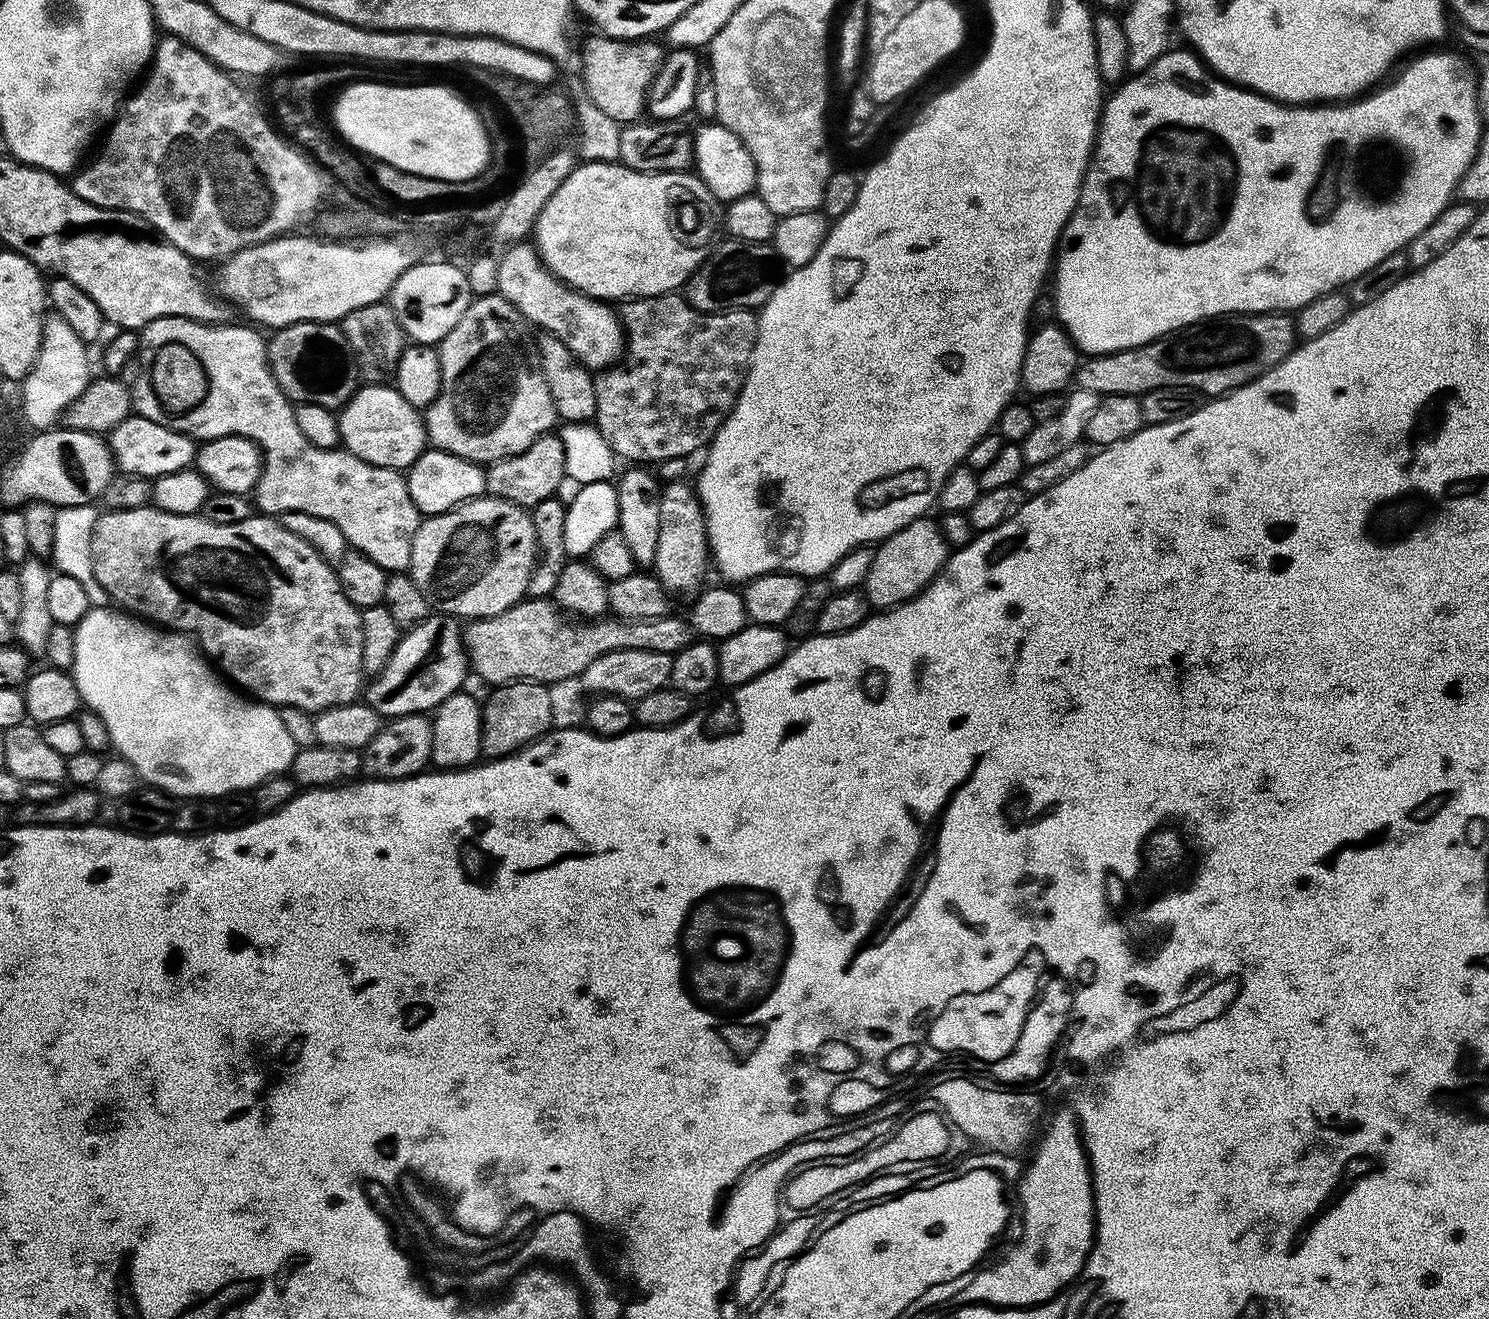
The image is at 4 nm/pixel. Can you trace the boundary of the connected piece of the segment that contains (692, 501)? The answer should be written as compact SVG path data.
M684 478L669 480L660 489L662 515L658 525L658 554L654 554L651 567L656 579L669 594L695 593L705 583L703 580L708 568L710 572L708 527L704 521L704 508L700 505L695 487L686 481Z

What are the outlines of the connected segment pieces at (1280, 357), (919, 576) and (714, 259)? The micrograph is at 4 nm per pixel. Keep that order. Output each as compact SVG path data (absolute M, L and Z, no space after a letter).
M1250 312L1225 316L1192 324L1188 328L1160 336L1137 348L1111 352L1105 356L1087 357L1076 369L1074 384L1076 388L1099 392L1101 396L1122 394L1139 398L1150 390L1159 388L1193 388L1205 397L1215 398L1230 393L1243 384L1249 384L1263 372L1269 372L1274 366L1281 364L1297 344L1296 322L1291 315L1283 312Z
M923 516L908 523L894 535L881 541L875 549L874 562L864 583L864 593L869 605L878 610L887 610L911 600L931 584L944 567L950 549L940 532L939 525Z
M725 239L725 244L717 243L714 251L708 259L693 272L692 277L682 289L682 295L687 300L691 308L696 308L699 312L726 312L729 308L751 308L759 310L763 308L765 302L774 294L778 283L776 276L776 264L778 257L775 248L771 243L755 244L745 240Z

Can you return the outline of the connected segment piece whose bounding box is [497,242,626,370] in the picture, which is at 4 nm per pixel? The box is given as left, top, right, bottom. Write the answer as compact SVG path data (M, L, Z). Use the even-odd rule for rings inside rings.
M516 242L505 247L498 261L498 294L512 303L529 325L537 324L537 329L562 338L589 370L605 370L621 361L626 337L615 307L568 287L541 262L539 252L531 243Z

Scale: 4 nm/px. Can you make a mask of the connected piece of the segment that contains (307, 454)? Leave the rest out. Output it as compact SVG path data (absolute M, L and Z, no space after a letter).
M163 316L154 318L139 333L139 358L142 374L134 382L132 407L135 415L150 418L162 426L172 428L197 442L244 436L260 448L262 467L254 489L254 504L261 513L273 518L281 512L305 512L314 518L334 522L346 538L349 549L358 551L370 562L378 562L389 574L404 574L410 566L414 534L422 513L410 498L408 482L403 471L374 466L362 462L343 447L319 448L298 430L296 409L286 393L278 386L272 368L268 365L268 340L260 337L255 327L243 328L237 322L203 324L190 318Z

